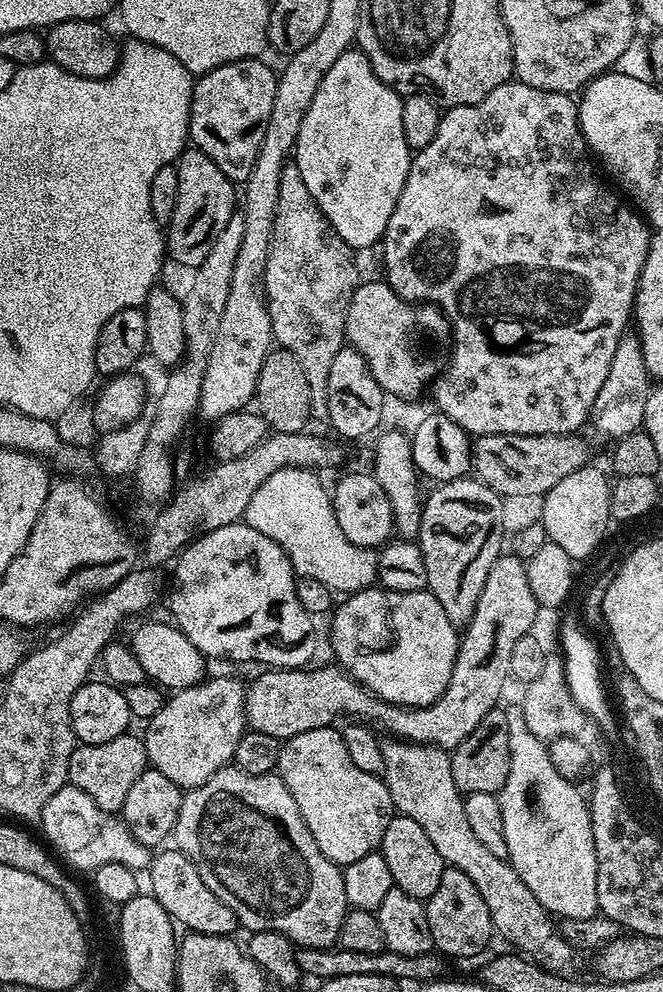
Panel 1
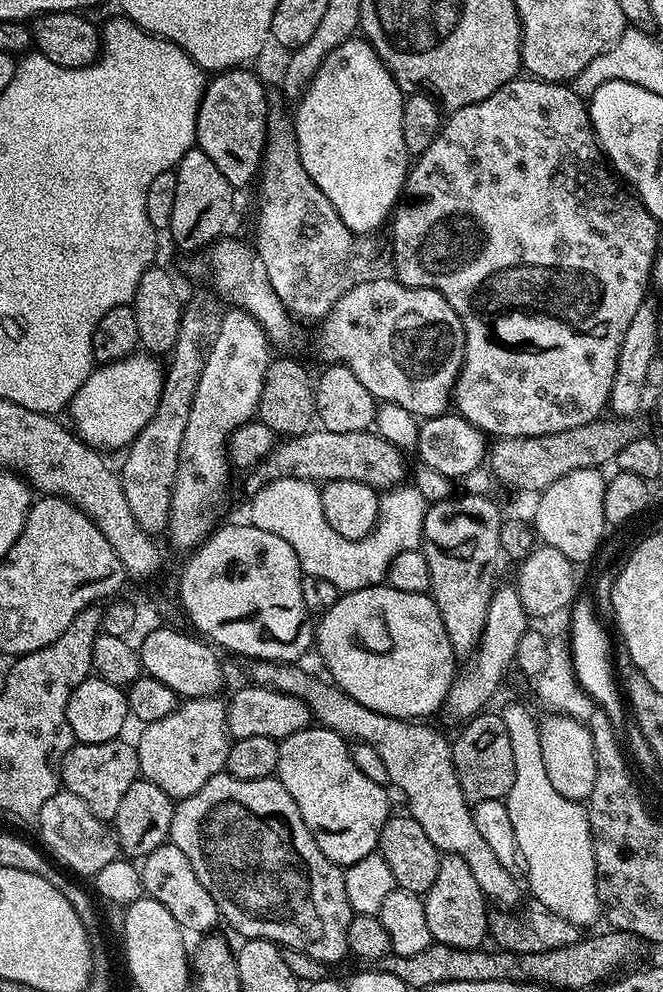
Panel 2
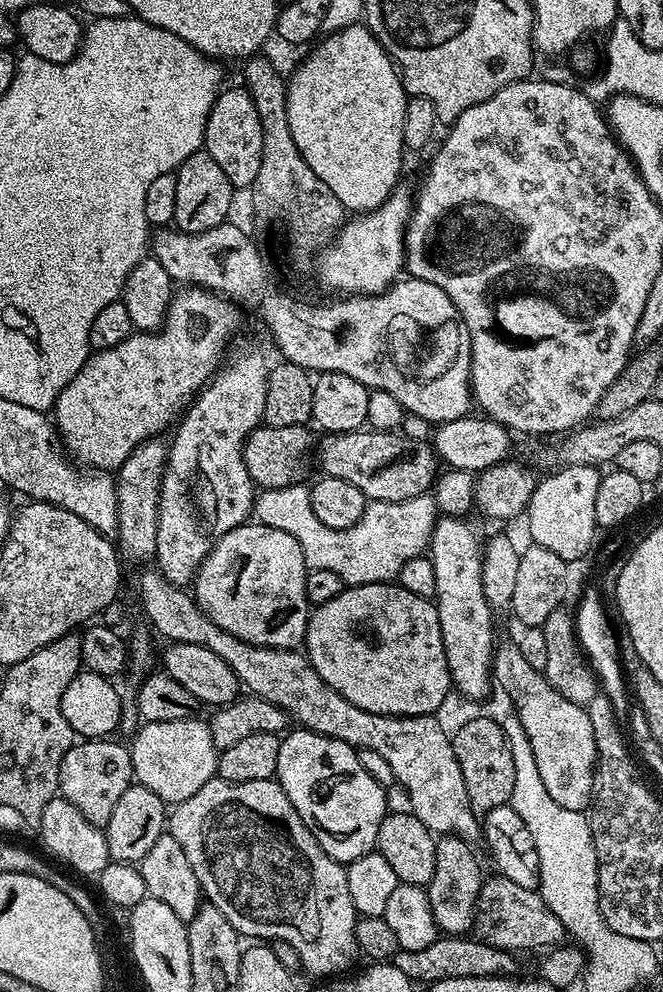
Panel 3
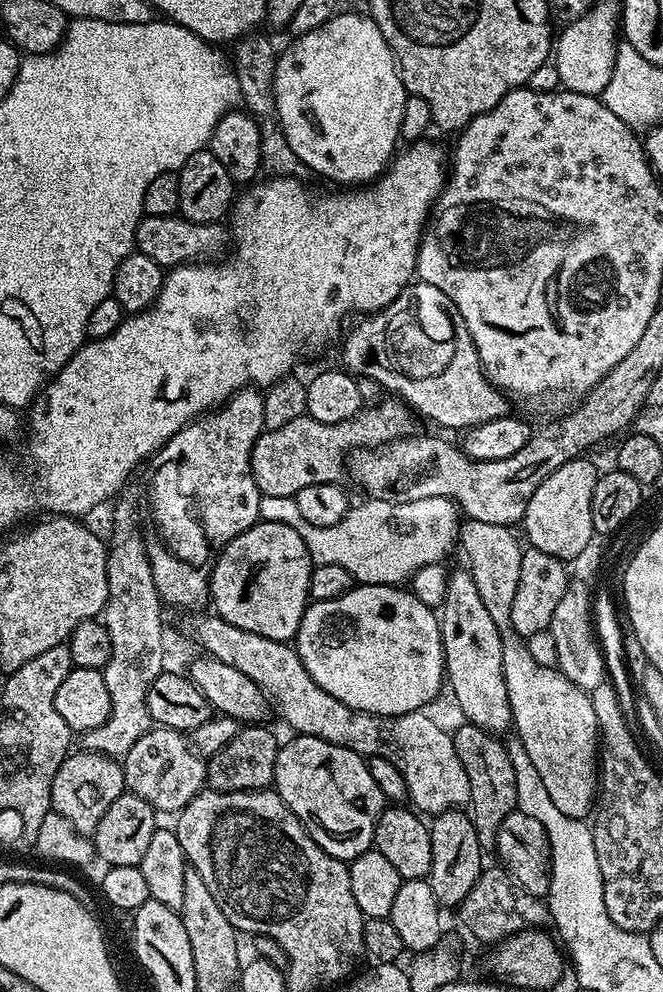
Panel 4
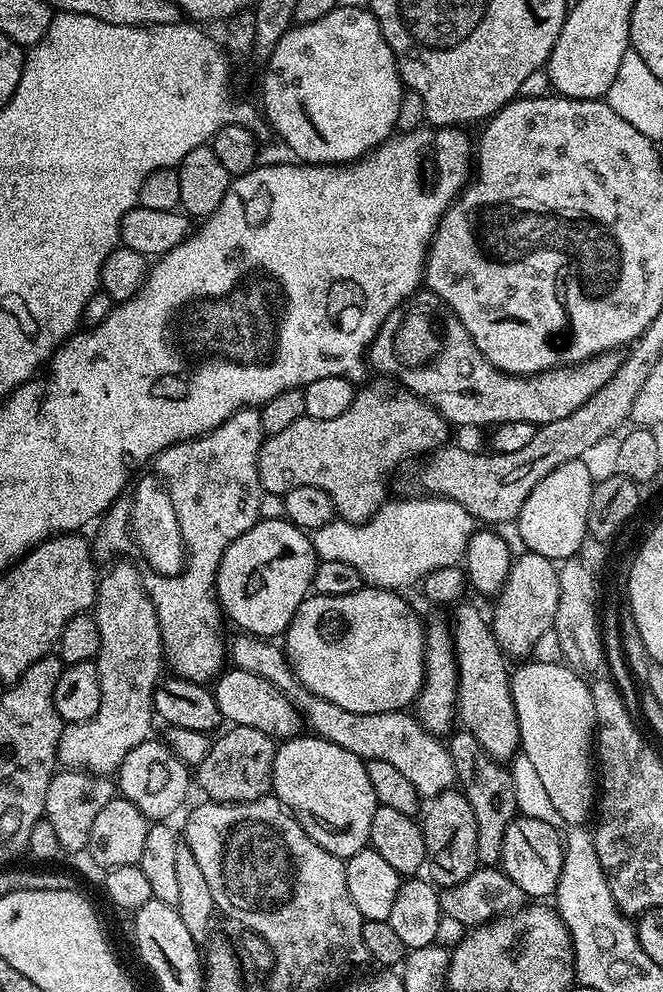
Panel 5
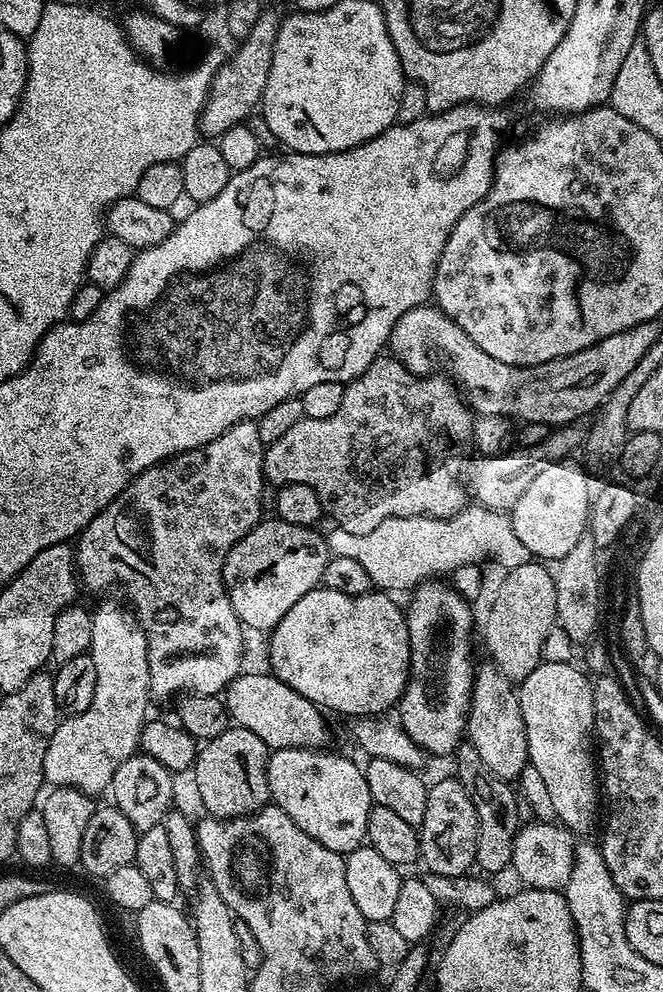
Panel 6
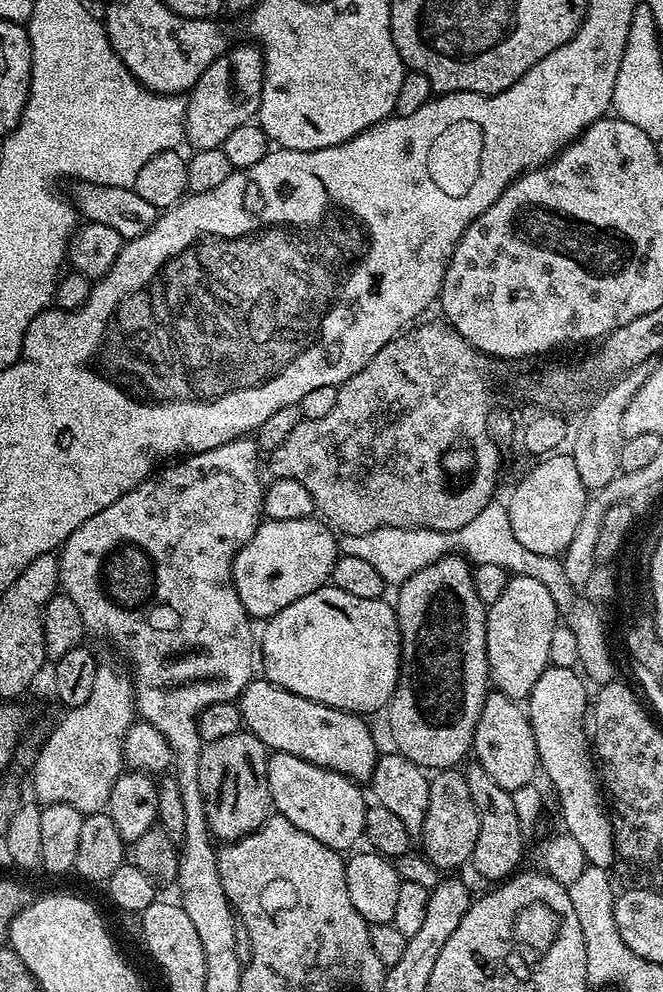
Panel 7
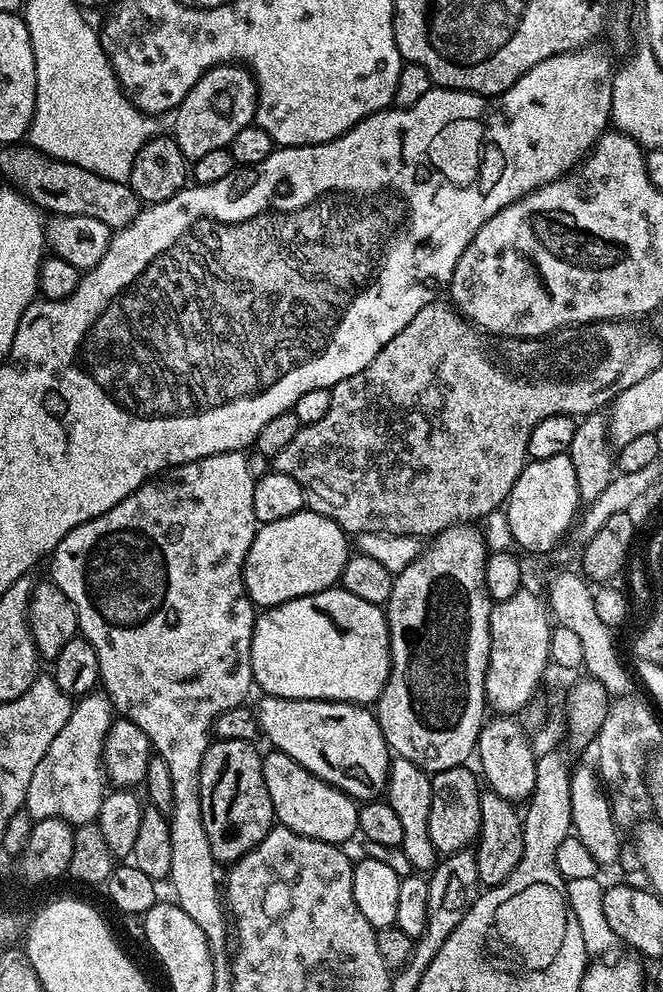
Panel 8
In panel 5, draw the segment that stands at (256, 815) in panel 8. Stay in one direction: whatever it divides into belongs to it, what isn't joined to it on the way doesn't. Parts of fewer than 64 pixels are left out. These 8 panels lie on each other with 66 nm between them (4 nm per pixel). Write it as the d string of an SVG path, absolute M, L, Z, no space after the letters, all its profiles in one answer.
M232 726L211 741L208 753L194 768L194 780L204 787L205 797L220 804L237 804L257 800L272 792L272 767L277 741L262 730Z

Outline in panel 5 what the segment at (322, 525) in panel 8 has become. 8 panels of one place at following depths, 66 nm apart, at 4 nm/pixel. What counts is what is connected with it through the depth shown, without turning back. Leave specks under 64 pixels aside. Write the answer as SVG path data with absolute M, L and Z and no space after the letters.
M287 518L279 520L259 519L254 527L246 530L222 554L222 562L216 575L216 599L225 617L237 624L237 629L261 638L276 638L287 633L288 623L294 618L298 606L309 595L312 587L312 575L316 569L318 557L312 537L303 528L291 524Z

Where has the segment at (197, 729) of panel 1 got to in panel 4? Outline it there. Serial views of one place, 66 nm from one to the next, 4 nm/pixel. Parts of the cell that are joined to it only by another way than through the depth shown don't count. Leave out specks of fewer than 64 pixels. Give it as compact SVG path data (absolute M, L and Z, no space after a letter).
M153 726L122 757L124 786L127 791L146 798L157 813L179 812L205 787L208 770L205 757L193 749L189 737L173 728Z

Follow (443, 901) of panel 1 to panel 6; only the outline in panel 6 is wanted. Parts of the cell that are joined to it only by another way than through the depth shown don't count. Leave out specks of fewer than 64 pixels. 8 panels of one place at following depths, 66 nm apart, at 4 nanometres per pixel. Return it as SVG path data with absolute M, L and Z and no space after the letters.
M448 774L445 780L440 780L429 787L426 798L426 818L422 818L420 827L420 860L428 872L444 876L462 876L473 871L476 863L476 847L478 846L478 814L474 810L472 796L466 794L466 786Z

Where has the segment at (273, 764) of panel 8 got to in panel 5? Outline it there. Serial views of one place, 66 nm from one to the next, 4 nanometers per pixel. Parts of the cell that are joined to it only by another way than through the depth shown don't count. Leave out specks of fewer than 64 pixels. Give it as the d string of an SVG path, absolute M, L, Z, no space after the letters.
M315 734L293 736L276 749L272 767L272 792L276 799L288 807L302 830L306 830L306 834L310 834L310 838L314 838L314 842L318 842L318 846L322 846L330 854L347 858L369 847L370 822L374 819L374 810L378 805L374 786L370 786L368 765L358 754L342 746L334 746L334 742L323 740Z

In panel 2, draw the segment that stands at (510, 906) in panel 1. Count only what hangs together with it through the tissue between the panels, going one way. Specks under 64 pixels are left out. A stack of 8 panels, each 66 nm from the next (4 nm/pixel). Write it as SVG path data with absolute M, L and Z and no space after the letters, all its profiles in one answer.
M274 660L251 661L253 685L274 688L286 695L297 696L308 704L312 711L312 719L321 728L334 730L349 742L359 742L374 746L382 763L386 766L391 787L396 787L408 799L407 815L413 816L426 830L426 838L434 842L441 854L449 852L458 854L458 858L466 858L470 862L470 870L480 889L489 901L497 900L500 904L516 904L520 900L520 888L516 885L513 873L498 858L494 858L494 850L486 846L482 834L474 826L472 808L468 799L462 794L462 786L458 782L456 767L452 761L452 745L449 737L444 737L428 722L399 720L386 714L378 714L374 710L366 710L354 698L350 698L335 684L327 679L319 680L311 676L296 662L277 662Z

